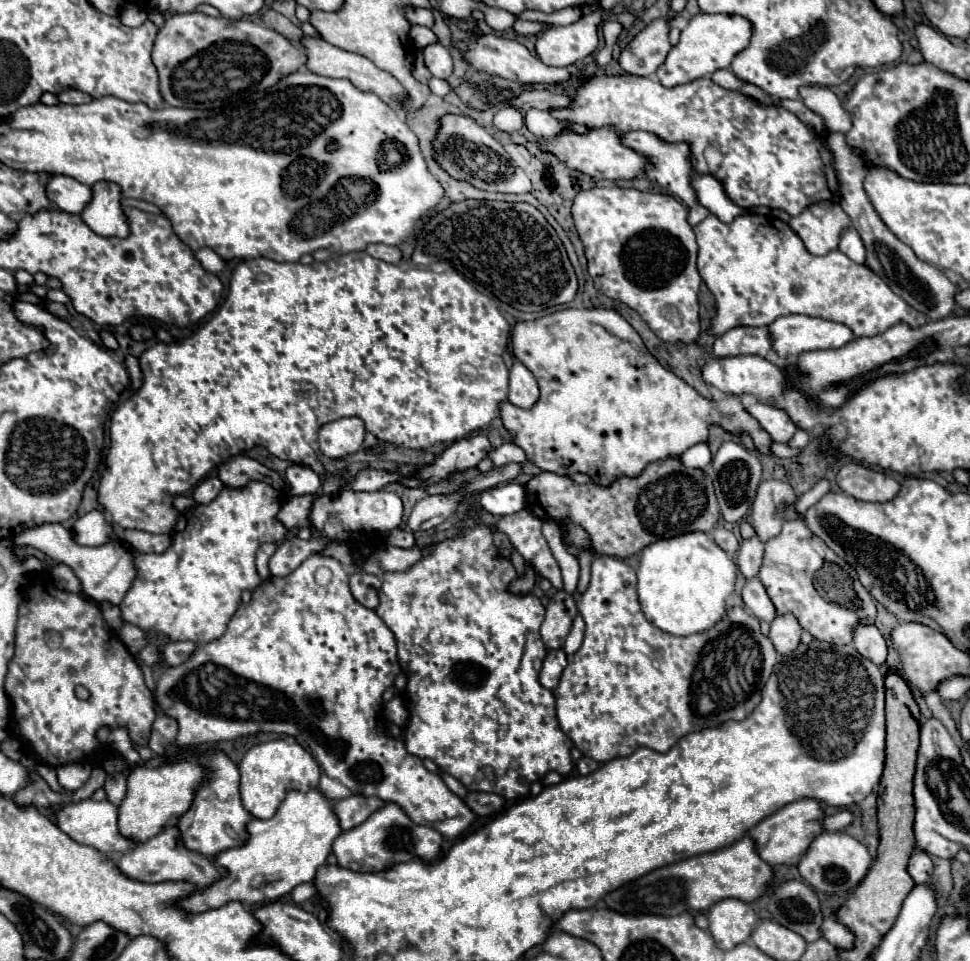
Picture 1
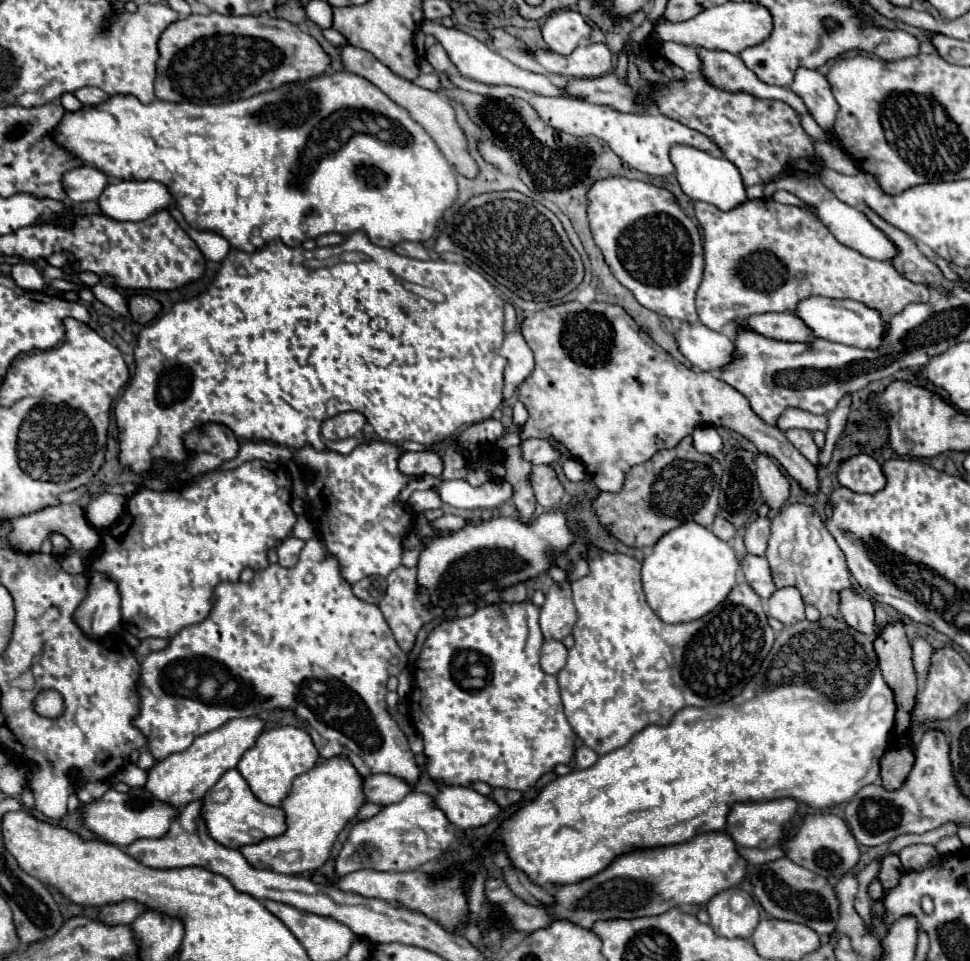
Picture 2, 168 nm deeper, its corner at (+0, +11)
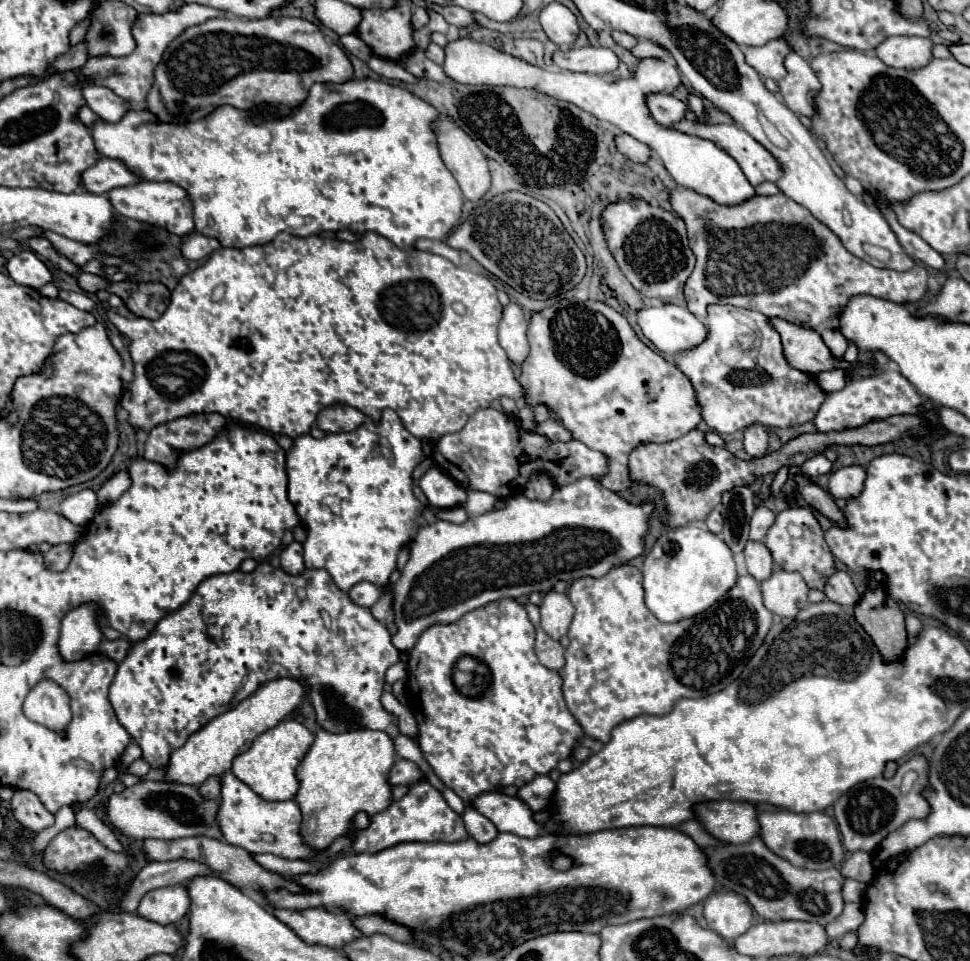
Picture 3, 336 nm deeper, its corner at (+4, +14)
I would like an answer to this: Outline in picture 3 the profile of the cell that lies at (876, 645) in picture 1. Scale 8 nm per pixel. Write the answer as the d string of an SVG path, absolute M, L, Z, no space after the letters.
M837 570L825 584L825 596L847 608L855 608L861 602L861 594L853 578L845 570Z

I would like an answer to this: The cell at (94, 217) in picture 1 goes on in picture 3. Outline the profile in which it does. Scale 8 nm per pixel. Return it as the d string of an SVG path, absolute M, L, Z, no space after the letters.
M137 182L131 186L121 186L121 188L113 188L109 194L109 202L115 208L117 214L145 222L145 224L153 224L153 226L161 226L171 234L177 236L187 236L193 230L193 218L191 218L191 202L185 194L185 190L173 182Z

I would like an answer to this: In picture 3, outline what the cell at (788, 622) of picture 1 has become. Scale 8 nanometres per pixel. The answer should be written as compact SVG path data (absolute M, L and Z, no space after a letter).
M775 570L769 580L761 582L761 592L765 608L781 618L795 618L809 604L809 588L797 572Z

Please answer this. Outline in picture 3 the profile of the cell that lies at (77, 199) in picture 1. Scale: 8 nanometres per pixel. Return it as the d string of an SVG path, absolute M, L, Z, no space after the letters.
M101 158L95 166L87 168L81 176L81 186L93 194L107 194L113 188L129 186L137 182L137 176L131 174L123 162L113 158Z

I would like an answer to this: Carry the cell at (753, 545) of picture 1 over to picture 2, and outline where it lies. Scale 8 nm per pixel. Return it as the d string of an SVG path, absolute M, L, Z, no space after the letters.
M759 517L751 525L747 525L747 529L745 529L745 547L747 547L747 553L765 555L769 533L771 533L769 527L771 527L771 521L767 517Z

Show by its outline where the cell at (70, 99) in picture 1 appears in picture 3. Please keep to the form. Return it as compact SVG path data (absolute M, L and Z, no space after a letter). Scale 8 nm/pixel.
M87 84L81 92L87 106L105 122L117 122L129 110L129 104L105 86Z

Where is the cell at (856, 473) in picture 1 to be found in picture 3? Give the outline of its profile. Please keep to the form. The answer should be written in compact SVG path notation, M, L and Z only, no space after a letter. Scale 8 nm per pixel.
M845 466L845 468L839 468L835 472L831 472L831 478L829 478L829 494L833 498L843 498L843 500L849 500L849 498L855 498L863 492L863 486L865 486L865 468L863 466Z

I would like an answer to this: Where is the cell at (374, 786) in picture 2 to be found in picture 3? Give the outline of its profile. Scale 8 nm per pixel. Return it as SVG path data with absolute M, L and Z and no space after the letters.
M397 760L389 770L389 784L391 786L411 786L423 778L419 766L409 760Z

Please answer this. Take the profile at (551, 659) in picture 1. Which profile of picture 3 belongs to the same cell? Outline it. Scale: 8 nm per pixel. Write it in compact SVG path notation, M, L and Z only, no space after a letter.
M537 630L537 642L535 642L535 654L539 662L549 670L561 670L565 664L563 658L563 646L557 640L551 640L543 630Z

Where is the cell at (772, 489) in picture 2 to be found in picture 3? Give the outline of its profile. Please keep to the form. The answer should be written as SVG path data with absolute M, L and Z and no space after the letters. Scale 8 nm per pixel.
M753 424L745 430L743 444L745 444L745 452L751 458L763 458L767 454L767 442L769 442L769 434L765 426Z

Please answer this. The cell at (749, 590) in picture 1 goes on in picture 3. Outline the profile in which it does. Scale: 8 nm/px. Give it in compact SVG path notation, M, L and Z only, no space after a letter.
M747 542L743 554L745 554L747 572L757 582L763 582L763 580L767 580L773 574L773 558L771 558L771 552L767 550L765 544L761 544L761 542Z

